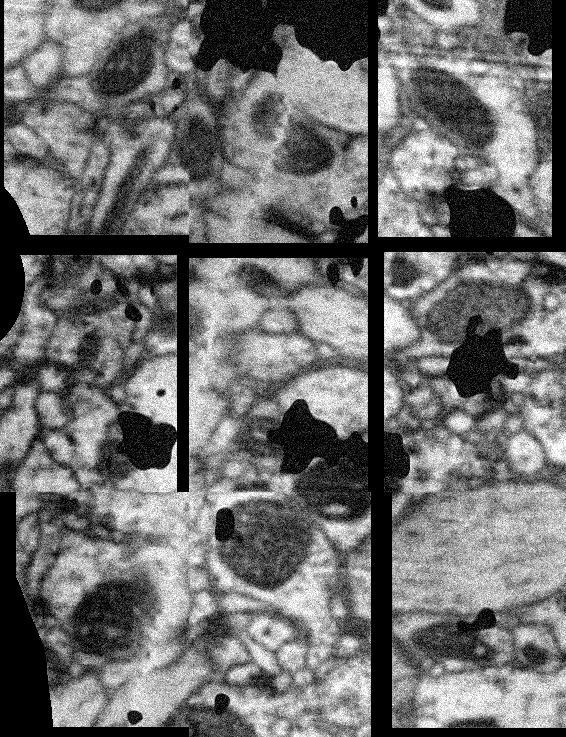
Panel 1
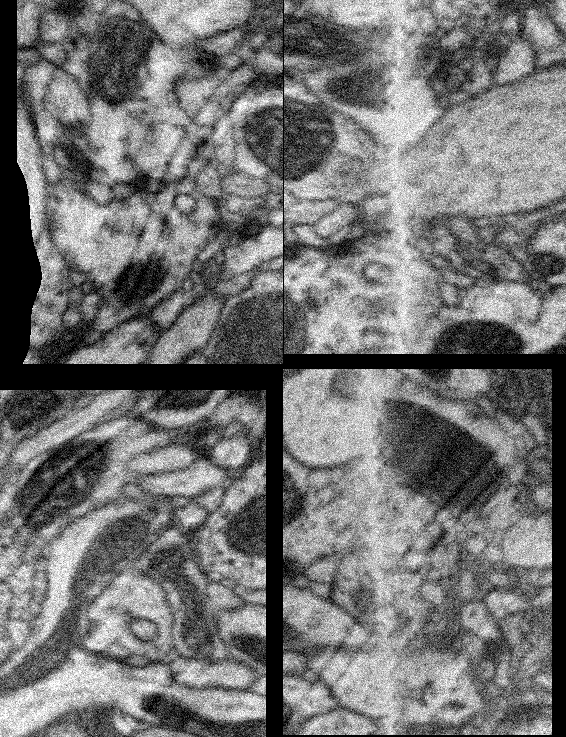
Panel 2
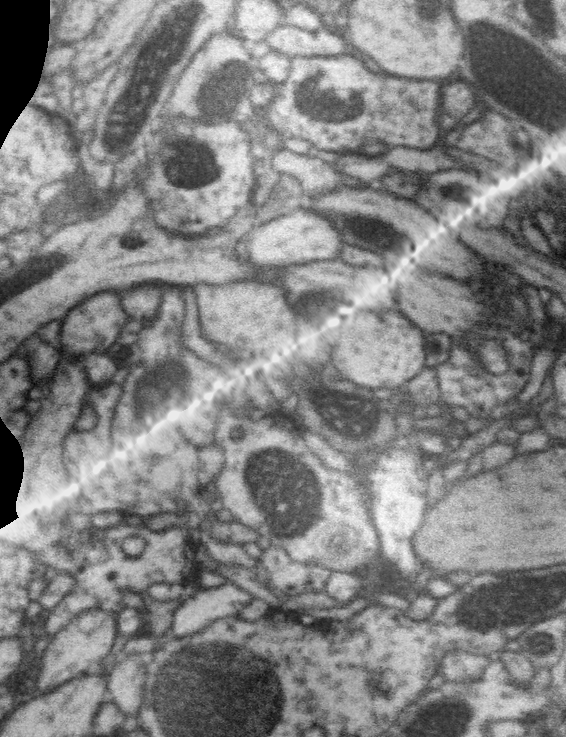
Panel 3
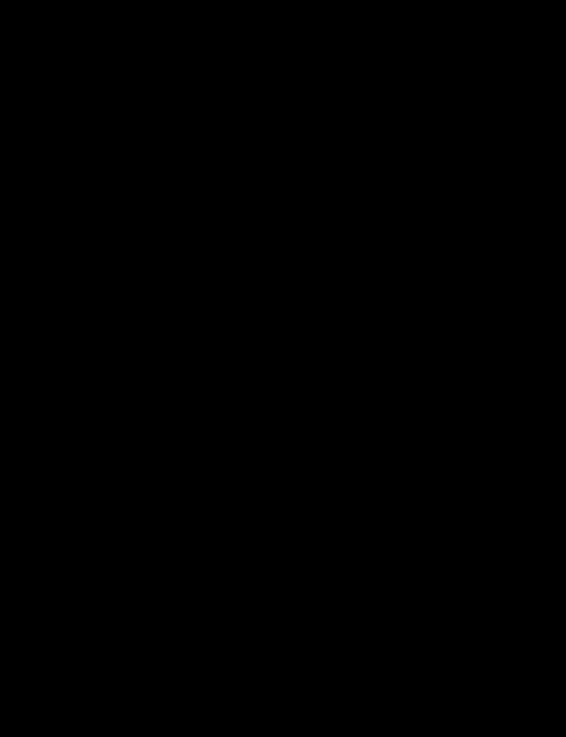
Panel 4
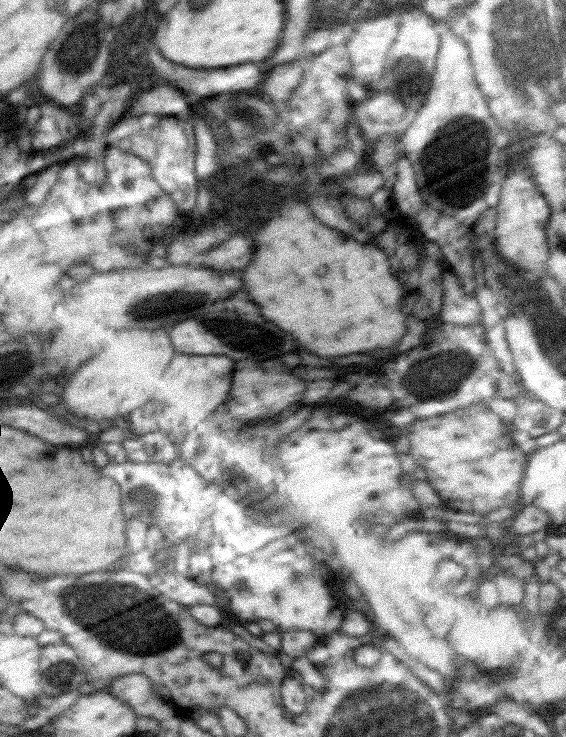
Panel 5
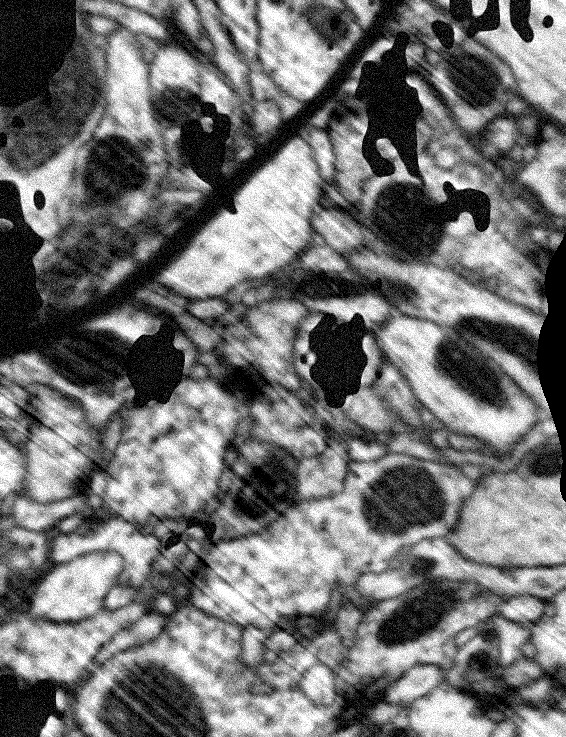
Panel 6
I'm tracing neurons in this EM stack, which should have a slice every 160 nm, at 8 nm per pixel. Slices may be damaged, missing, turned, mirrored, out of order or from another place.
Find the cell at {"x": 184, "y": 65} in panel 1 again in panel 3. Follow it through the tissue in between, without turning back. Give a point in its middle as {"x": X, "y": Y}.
{"x": 289, "y": 41}

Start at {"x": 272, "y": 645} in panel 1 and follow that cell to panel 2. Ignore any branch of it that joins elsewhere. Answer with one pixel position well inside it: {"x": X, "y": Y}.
{"x": 295, "y": 212}

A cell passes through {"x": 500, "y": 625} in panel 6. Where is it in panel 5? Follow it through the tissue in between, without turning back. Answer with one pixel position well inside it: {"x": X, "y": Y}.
{"x": 17, "y": 659}

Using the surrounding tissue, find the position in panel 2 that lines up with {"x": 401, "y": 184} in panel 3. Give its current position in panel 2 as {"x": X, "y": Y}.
{"x": 329, "y": 582}

